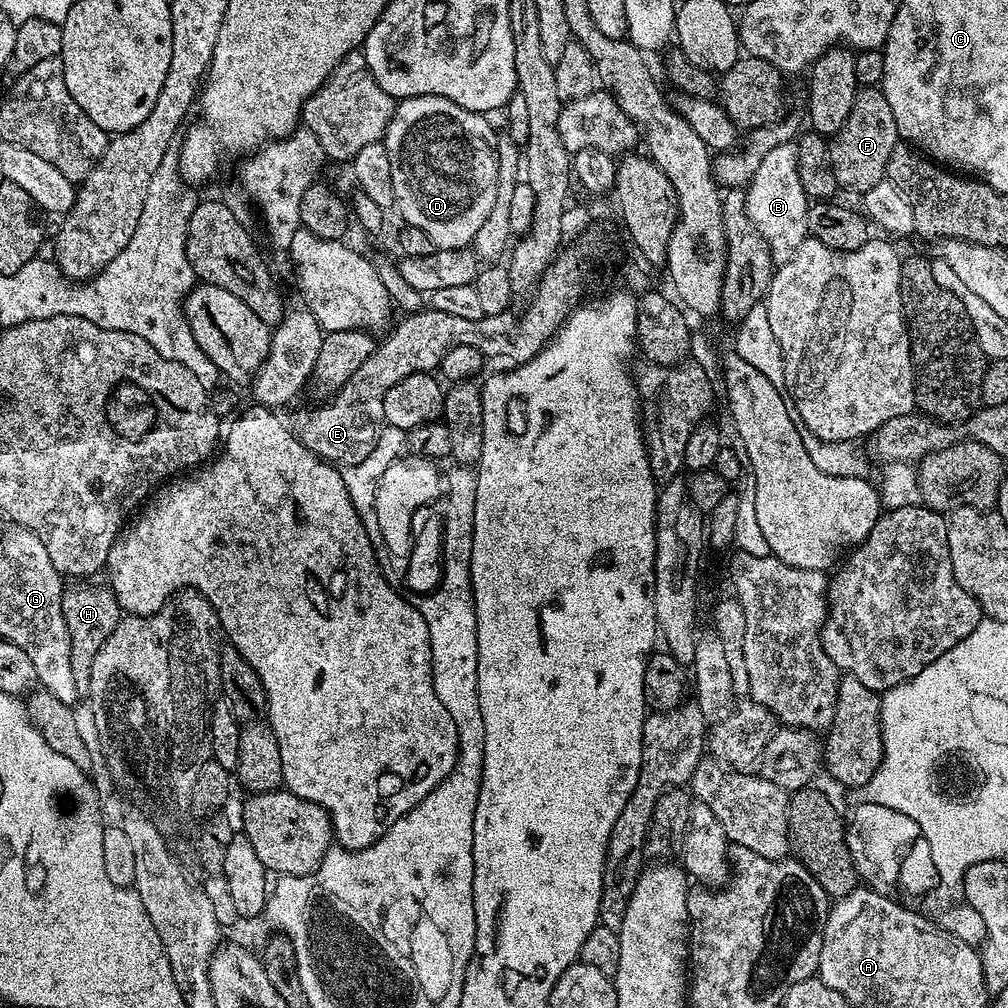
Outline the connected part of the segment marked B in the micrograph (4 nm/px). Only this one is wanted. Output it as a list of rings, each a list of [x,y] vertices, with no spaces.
[[[795,143],[774,146],[762,166],[746,185],[746,210],[754,230],[768,243],[768,249],[777,265],[784,264],[802,246],[808,235],[808,209],[810,201],[804,192]]]

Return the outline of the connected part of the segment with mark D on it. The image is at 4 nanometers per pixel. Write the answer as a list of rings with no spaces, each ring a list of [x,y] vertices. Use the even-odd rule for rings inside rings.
[[[409,96],[401,99],[396,105],[388,133],[384,135],[382,141],[390,154],[390,174],[394,178],[394,198],[396,199],[394,208],[395,211],[400,211],[401,221],[404,224],[418,226],[418,230],[424,231],[429,236],[430,242],[434,242],[436,249],[468,248],[474,234],[478,234],[482,222],[486,222],[486,214],[490,214],[491,208],[494,207],[494,198],[498,190],[498,166],[496,165],[498,148],[494,143],[494,136],[492,140],[492,128],[488,125],[488,120],[487,115],[466,110],[441,96]]]

